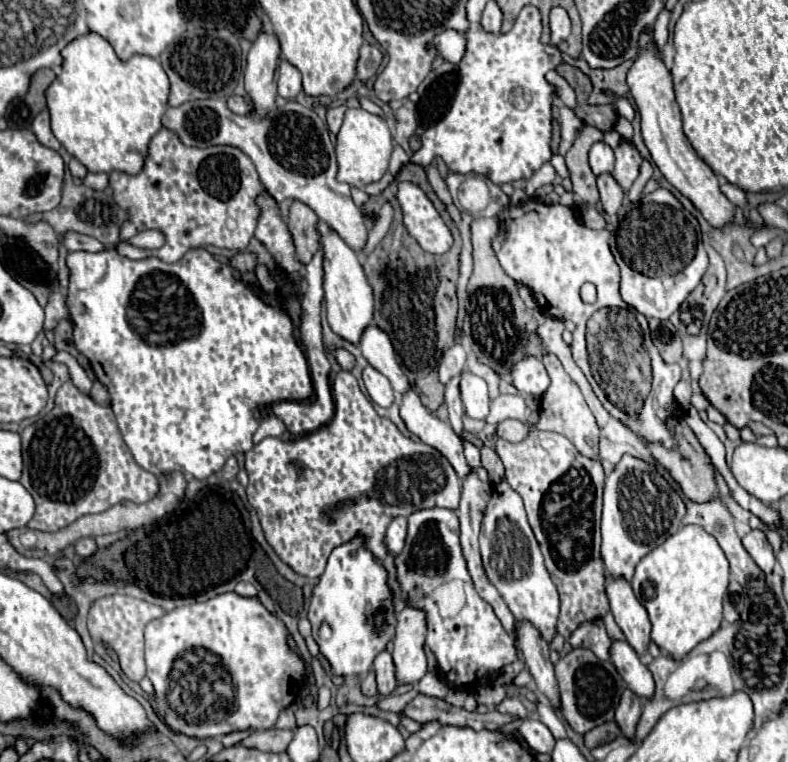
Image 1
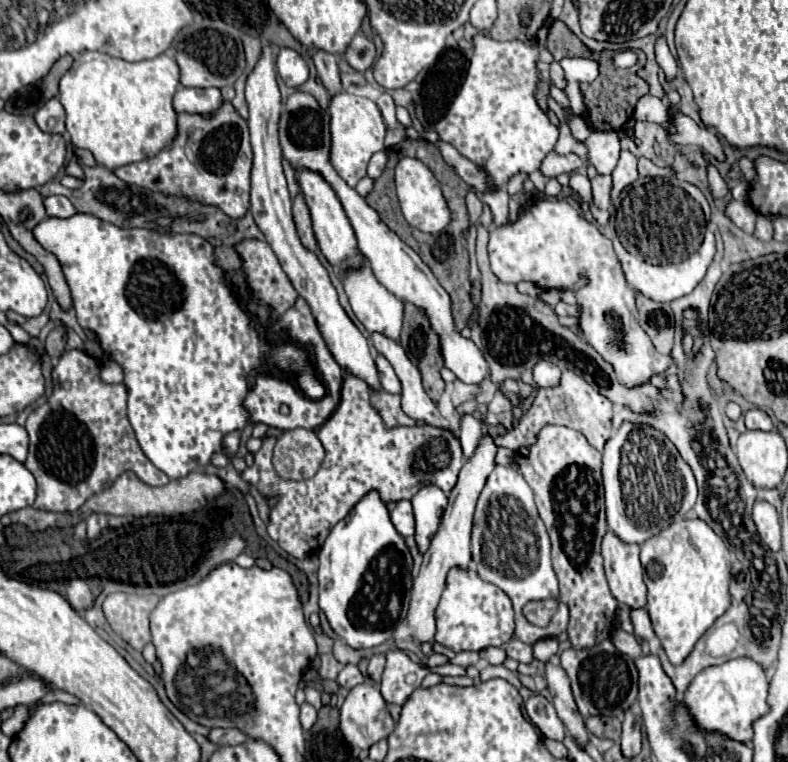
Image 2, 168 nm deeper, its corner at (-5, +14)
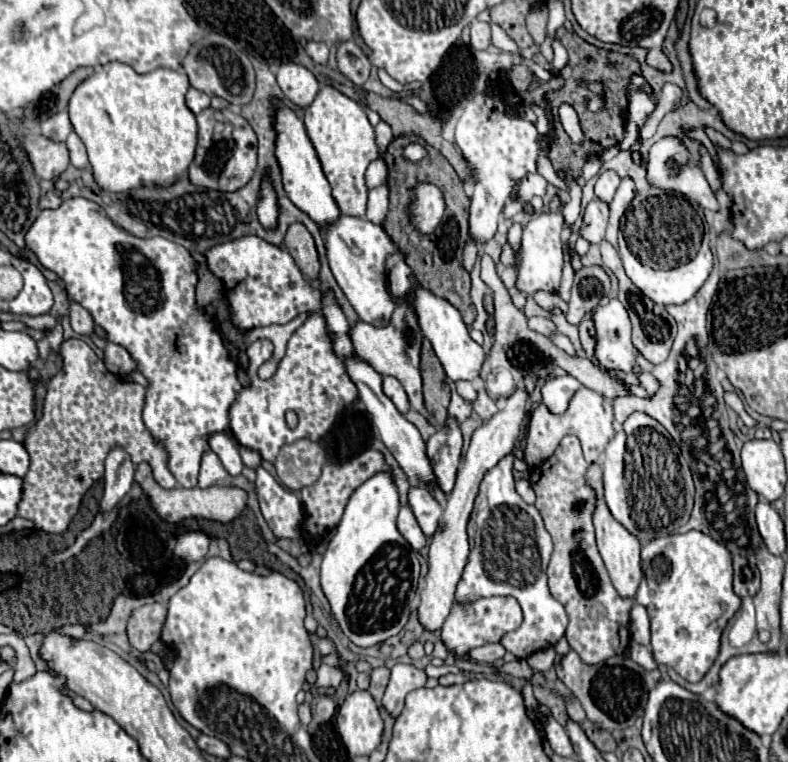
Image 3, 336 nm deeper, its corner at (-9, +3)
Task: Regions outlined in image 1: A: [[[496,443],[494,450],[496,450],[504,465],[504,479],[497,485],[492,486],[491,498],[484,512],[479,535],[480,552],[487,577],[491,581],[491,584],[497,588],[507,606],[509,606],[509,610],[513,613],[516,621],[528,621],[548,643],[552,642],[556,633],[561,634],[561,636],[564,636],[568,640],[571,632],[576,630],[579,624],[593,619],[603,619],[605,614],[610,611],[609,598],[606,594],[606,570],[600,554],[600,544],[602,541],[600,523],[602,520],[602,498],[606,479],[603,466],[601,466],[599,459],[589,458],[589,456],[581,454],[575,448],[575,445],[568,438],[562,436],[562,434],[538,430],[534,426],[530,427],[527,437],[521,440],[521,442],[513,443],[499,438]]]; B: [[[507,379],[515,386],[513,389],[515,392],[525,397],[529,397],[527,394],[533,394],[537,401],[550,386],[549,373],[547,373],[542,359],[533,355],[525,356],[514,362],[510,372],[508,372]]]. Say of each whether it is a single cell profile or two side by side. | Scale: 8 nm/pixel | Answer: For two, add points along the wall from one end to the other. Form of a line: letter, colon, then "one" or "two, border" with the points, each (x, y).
A: two, border (504, 479), (522, 500), (527, 523), (556, 588), (559, 599), (555, 625), (557, 632)
B: one

